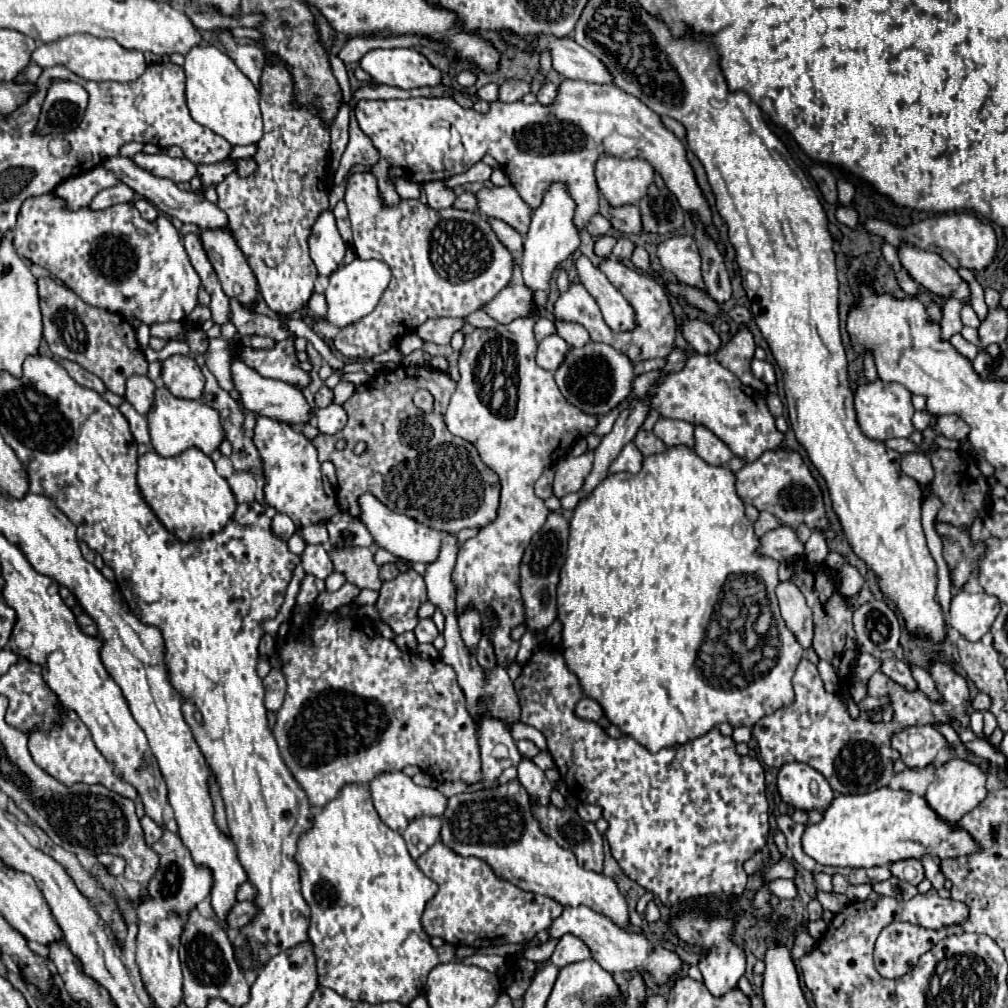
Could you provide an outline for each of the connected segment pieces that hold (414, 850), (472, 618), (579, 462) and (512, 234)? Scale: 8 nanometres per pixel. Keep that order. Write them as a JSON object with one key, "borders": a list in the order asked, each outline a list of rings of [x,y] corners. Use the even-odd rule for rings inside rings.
{"borders":[[[[421,816],[407,826],[407,830],[403,832],[403,840],[413,860],[417,860],[439,840],[439,830],[441,820],[437,816]]],[[[469,608],[467,612],[463,612],[463,614],[459,616],[461,638],[463,638],[463,642],[465,642],[465,646],[467,646],[467,650],[469,650],[471,654],[475,654],[475,648],[477,648],[477,644],[479,644],[481,626],[483,626],[481,616],[479,616],[477,610],[473,610],[473,608]]],[[[587,450],[581,456],[567,456],[557,462],[555,482],[553,482],[553,496],[563,498],[569,492],[579,492],[585,484],[585,478],[591,472],[593,464],[593,450]]],[[[487,218],[489,226],[493,228],[493,232],[497,234],[497,238],[505,244],[505,248],[513,254],[513,258],[519,262],[521,254],[523,254],[523,238],[519,232],[515,232],[509,224],[505,224],[503,220],[497,218]]]]}

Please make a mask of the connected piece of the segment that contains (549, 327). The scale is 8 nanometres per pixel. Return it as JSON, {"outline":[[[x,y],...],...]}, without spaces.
{"outline":[[[541,316],[541,318],[535,322],[535,328],[533,328],[533,332],[535,332],[535,340],[539,342],[539,340],[543,340],[545,336],[553,334],[553,332],[555,332],[555,326],[553,326],[553,322],[551,322],[549,318]]]}

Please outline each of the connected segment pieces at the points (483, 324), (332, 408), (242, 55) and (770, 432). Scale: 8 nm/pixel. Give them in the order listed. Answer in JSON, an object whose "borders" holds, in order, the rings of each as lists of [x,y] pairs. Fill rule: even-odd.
{"borders":[[[[483,310],[473,312],[473,314],[467,316],[465,320],[467,320],[467,324],[473,324],[473,326],[477,326],[477,328],[497,328],[497,326],[499,326],[499,322],[493,320],[491,316],[487,316],[487,312],[483,312]]],[[[329,404],[327,408],[319,408],[313,412],[313,426],[319,428],[321,434],[337,434],[345,422],[347,422],[347,414],[343,410],[343,406],[339,404]]],[[[221,30],[219,34],[219,42],[225,46],[227,54],[235,60],[235,64],[239,66],[239,70],[255,84],[259,86],[259,76],[261,76],[261,68],[265,62],[263,52],[257,46],[237,46],[233,40],[233,34],[229,30]]],[[[693,352],[681,372],[665,376],[661,384],[657,382],[659,372],[645,372],[637,376],[633,382],[633,394],[623,404],[619,404],[619,408],[611,410],[607,416],[601,416],[599,424],[593,428],[593,434],[599,438],[607,436],[617,414],[635,396],[649,400],[651,406],[661,412],[661,418],[677,418],[689,424],[703,424],[719,440],[723,440],[737,458],[743,458],[745,462],[755,462],[763,452],[779,450],[783,446],[785,434],[775,428],[775,418],[771,416],[765,398],[757,390],[745,386],[733,372],[723,368],[713,354],[703,356]]]]}

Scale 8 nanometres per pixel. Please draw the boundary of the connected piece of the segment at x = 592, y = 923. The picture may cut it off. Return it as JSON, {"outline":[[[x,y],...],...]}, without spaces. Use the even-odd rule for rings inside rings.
{"outline":[[[567,906],[563,910],[563,914],[551,924],[549,934],[551,934],[551,938],[559,938],[563,934],[575,934],[577,938],[581,938],[589,946],[591,956],[609,974],[639,972],[639,974],[647,974],[653,984],[661,986],[661,984],[669,984],[671,978],[679,976],[681,968],[683,968],[683,958],[679,954],[675,954],[673,950],[651,944],[645,934],[633,932],[629,928],[621,928],[611,918],[591,910],[587,906],[577,906],[577,908]]]}

